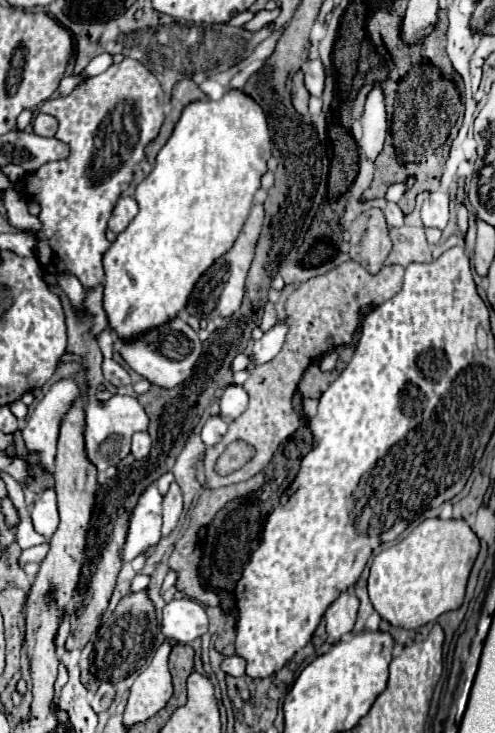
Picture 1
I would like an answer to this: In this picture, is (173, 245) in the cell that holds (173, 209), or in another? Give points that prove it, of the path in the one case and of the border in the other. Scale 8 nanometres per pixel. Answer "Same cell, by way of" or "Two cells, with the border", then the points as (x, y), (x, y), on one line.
Same cell, by way of (171, 228)

